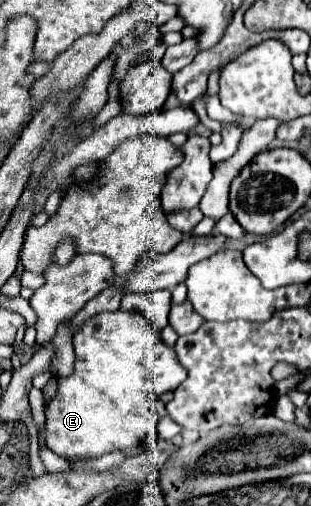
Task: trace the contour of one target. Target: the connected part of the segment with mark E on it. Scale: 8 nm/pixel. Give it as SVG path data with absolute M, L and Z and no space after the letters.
M136 311L90 317L74 335L74 353L74 373L58 377L56 395L46 411L46 445L52 443L54 453L70 461L142 443L161 419L152 403L161 401L162 393L174 391L186 379L174 349L166 347L144 315Z

